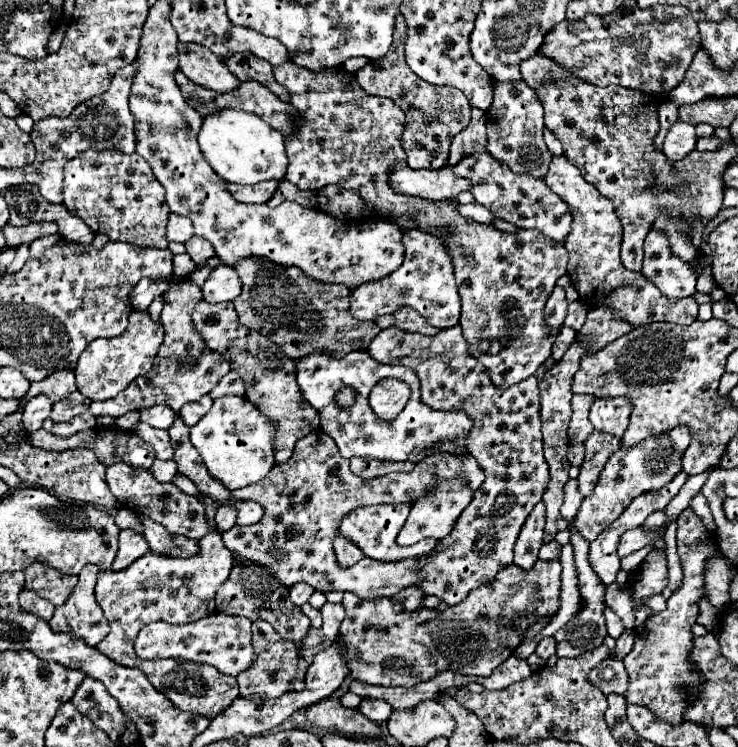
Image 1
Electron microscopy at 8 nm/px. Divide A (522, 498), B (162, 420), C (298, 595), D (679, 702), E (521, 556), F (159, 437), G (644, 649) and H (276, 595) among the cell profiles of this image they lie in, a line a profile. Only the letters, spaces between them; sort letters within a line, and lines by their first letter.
A
B
C
D G
E
F
H

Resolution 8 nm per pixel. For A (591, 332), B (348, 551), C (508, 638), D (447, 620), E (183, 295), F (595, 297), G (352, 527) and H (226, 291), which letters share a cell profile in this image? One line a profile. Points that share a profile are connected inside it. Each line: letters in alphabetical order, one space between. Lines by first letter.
A
B
C D
E
F
G
H

